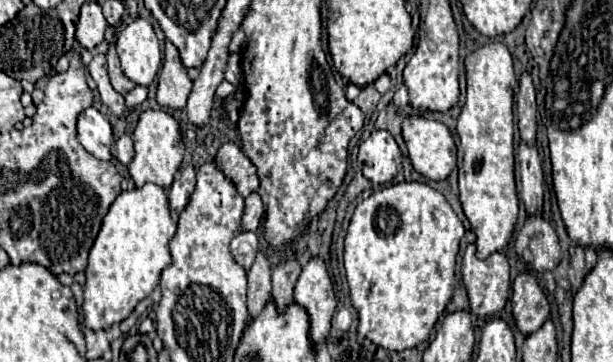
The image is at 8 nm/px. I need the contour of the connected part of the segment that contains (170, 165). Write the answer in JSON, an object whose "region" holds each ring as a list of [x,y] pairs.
{"region":[[[146,110],[138,120],[138,126],[132,134],[132,140],[134,140],[136,154],[134,154],[128,170],[130,170],[130,178],[132,178],[134,186],[140,188],[146,182],[154,182],[162,188],[170,188],[174,182],[174,174],[178,172],[182,158],[184,158],[184,144],[180,140],[178,122],[162,110],[160,112]]]}

